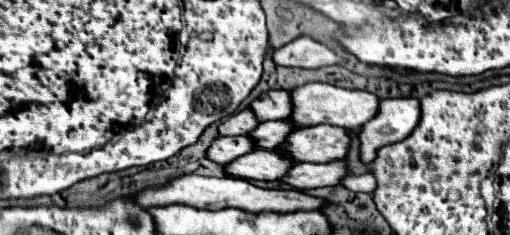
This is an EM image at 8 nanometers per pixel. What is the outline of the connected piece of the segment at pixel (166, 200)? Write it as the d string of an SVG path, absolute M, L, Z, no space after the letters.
M183 175L181 179L175 179L173 183L157 189L145 189L137 195L137 201L143 207L163 207L163 205L173 205L173 203L183 203L191 205L197 209L225 209L225 207L235 207L243 209L249 213L265 213L265 211L277 211L277 213L289 213L289 211L299 211L299 209L309 209L309 211L319 211L323 209L329 201L323 197L309 195L299 189L261 189L257 185L247 183L245 179L233 179L233 177L199 177L199 175Z

